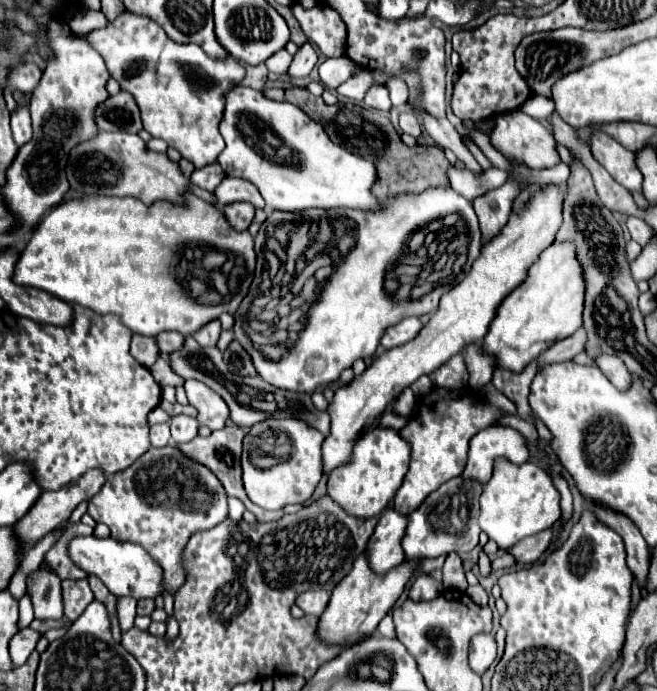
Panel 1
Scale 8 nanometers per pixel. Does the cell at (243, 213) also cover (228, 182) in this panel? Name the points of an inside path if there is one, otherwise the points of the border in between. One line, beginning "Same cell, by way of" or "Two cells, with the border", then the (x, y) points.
Two cells, with the border (222, 209), (225, 205), (228, 205), (229, 203), (247, 202), (252, 203), (255, 206), (256, 210)

